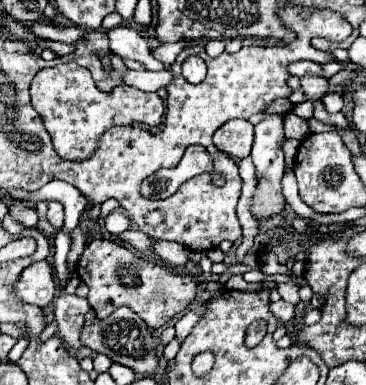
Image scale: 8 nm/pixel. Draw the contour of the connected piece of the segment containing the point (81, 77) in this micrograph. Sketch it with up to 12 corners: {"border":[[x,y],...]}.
{"border":[[77,63],[41,69],[31,103],[63,159],[105,127],[159,125],[163,99],[103,93]]}

